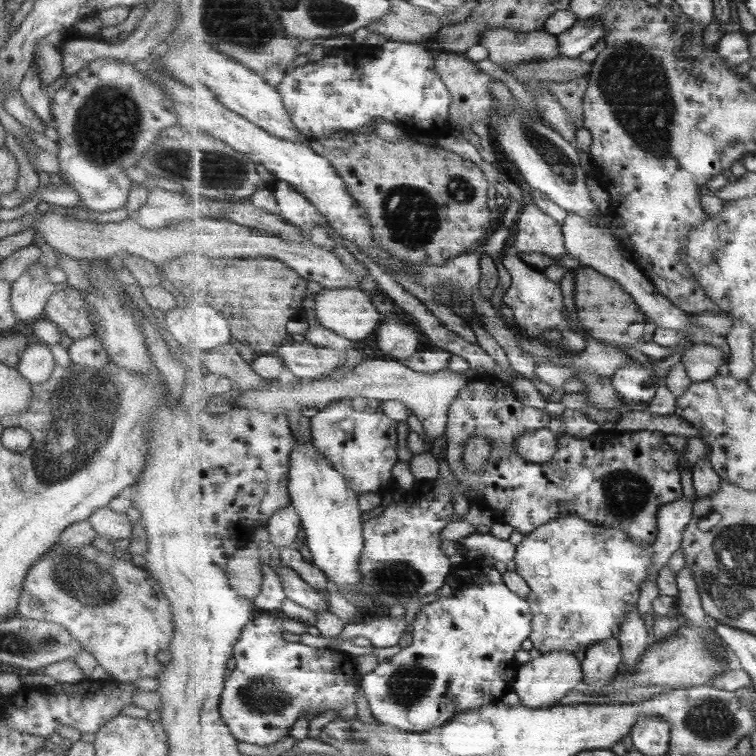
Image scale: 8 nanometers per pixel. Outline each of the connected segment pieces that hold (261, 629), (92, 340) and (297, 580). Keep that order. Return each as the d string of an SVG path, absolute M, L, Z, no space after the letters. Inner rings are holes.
M259 613L259 616L248 624L243 638L235 648L235 660L229 672L227 691L222 698L224 720L231 727L236 738L260 746L270 746L286 738L291 738L290 730L302 716L306 714L310 720L329 710L339 712L338 719L357 719L358 692L360 692L363 677L357 669L356 657L334 648L314 648L302 641L290 642L284 638L285 620L271 613Z
M92 335L74 340L67 351L72 363L89 370L102 369L108 361L108 353L104 351L99 338Z
M282 565L282 569L277 571L282 578L288 599L313 610L316 615L323 610L330 610L327 595L308 584L290 565Z

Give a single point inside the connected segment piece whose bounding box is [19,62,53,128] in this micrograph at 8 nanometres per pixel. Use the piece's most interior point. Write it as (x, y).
(30, 87)

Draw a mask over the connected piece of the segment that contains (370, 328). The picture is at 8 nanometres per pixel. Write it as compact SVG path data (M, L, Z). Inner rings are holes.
M323 287L322 290L315 295L315 314L320 324L337 332L340 336L344 336L353 341L366 340L366 338L370 338L370 336L376 334L382 320L382 316L379 317L379 311L380 305L376 304L375 300L360 288L329 289Z

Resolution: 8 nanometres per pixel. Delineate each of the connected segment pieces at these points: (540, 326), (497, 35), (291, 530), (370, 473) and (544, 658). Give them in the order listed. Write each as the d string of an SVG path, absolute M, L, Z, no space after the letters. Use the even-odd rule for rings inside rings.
M514 251L504 253L502 262L512 276L512 284L504 294L504 301L515 313L519 330L538 338L542 337L545 331L556 328L563 334L562 345L566 346L568 351L582 353L587 350L587 335L574 331L573 326L568 324L566 316L562 314L566 310L566 304L564 304L564 290L560 283L550 280L544 275L543 270L528 264Z
M486 28L481 44L491 50L489 59L505 71L508 67L561 56L559 38L546 29L525 33L509 28Z
M291 504L273 516L268 529L272 533L272 543L280 547L292 547L295 546L302 527L300 511Z
M357 396L348 397L339 401L332 401L324 410L311 419L311 432L313 443L319 447L339 471L350 481L352 488L361 493L379 493L395 490L397 480L395 479L394 468L398 466L398 424L400 421L390 418L384 412L384 402L378 399Z
M557 650L552 654L542 654L537 659L522 665L514 684L522 705L532 709L553 708L560 705L575 688L582 688L585 680L583 662L570 650Z

